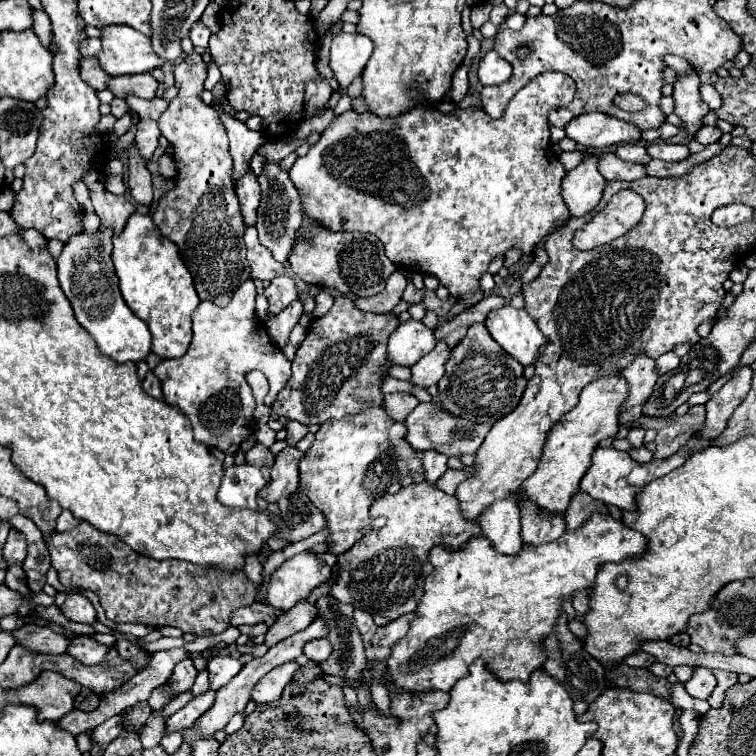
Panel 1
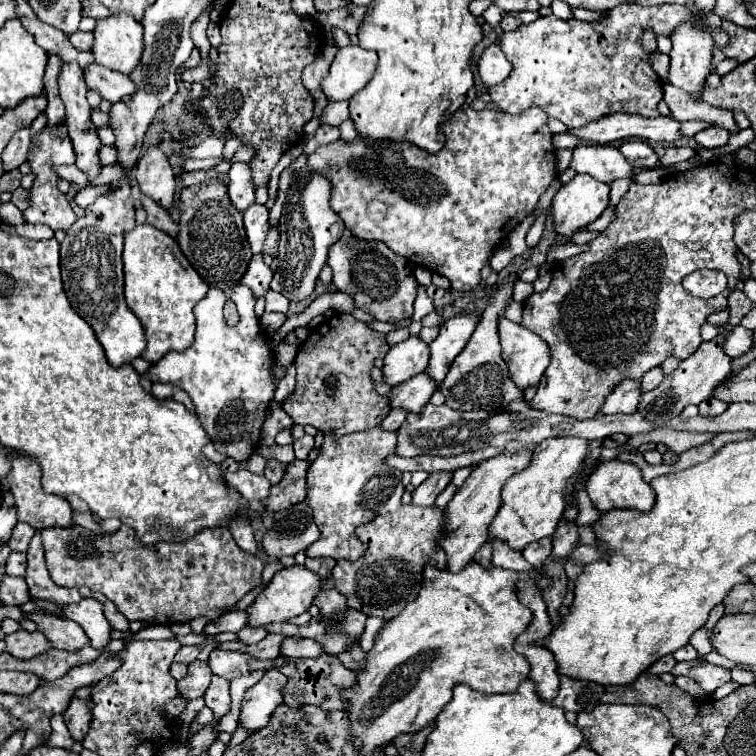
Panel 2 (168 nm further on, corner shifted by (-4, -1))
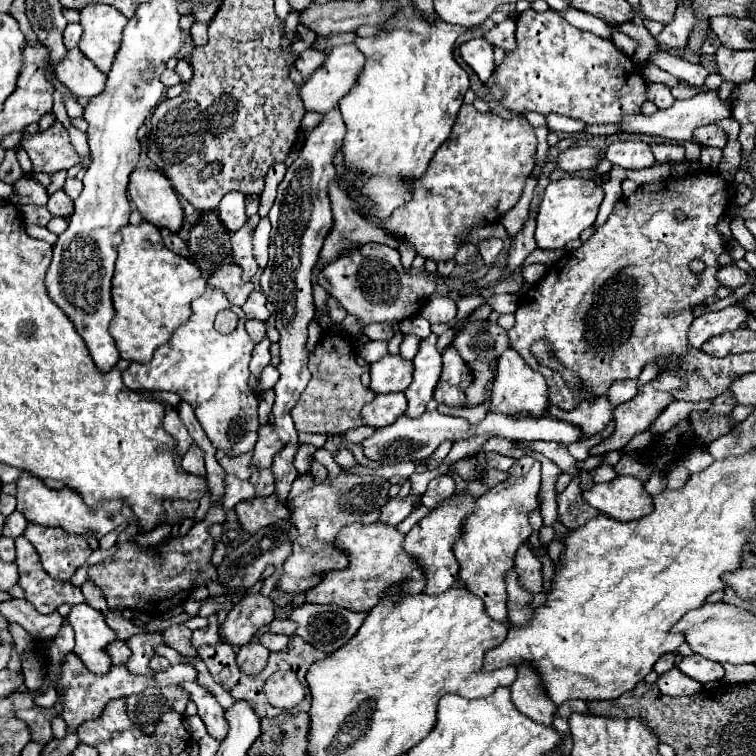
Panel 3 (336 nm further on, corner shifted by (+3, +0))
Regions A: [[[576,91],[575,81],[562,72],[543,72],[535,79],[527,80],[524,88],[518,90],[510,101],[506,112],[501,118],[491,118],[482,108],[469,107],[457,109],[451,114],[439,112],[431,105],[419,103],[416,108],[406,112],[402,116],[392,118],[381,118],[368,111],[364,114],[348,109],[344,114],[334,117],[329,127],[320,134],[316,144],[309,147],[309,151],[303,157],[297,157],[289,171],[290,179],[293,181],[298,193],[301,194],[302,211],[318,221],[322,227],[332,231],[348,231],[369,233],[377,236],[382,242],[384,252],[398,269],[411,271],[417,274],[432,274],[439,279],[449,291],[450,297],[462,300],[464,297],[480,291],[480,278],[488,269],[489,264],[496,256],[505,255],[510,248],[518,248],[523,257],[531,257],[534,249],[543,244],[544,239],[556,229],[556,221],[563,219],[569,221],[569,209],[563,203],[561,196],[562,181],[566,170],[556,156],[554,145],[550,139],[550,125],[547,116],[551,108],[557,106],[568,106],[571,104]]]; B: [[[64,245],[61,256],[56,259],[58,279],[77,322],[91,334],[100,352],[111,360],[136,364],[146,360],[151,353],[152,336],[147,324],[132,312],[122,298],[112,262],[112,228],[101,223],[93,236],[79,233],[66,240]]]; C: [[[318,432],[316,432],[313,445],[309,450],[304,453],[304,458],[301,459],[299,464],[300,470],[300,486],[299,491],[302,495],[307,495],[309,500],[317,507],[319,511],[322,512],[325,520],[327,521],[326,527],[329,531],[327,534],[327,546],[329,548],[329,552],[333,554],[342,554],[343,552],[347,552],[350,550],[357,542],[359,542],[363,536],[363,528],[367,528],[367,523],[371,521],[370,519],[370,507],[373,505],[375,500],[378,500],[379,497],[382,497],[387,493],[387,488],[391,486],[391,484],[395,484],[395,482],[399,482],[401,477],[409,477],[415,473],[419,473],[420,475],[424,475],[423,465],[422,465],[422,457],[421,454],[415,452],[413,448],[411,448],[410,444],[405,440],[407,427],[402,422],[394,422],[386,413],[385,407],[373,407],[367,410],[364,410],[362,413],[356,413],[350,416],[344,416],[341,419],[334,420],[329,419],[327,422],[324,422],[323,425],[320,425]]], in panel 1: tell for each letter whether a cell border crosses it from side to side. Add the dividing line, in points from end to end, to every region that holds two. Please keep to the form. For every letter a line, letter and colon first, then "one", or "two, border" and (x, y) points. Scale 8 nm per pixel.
A: one
B: one
C: one

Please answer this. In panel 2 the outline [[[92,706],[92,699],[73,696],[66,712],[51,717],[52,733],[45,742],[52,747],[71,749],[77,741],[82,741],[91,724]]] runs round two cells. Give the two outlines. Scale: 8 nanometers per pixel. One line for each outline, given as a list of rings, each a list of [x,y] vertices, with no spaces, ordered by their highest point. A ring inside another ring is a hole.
[[[73,696],[66,712],[63,712],[65,725],[70,735],[77,741],[82,741],[88,731],[92,719],[92,699],[80,699]]]
[[[58,714],[50,719],[50,728],[52,733],[49,738],[45,739],[45,742],[52,747],[71,749],[77,740],[70,735],[63,714]]]

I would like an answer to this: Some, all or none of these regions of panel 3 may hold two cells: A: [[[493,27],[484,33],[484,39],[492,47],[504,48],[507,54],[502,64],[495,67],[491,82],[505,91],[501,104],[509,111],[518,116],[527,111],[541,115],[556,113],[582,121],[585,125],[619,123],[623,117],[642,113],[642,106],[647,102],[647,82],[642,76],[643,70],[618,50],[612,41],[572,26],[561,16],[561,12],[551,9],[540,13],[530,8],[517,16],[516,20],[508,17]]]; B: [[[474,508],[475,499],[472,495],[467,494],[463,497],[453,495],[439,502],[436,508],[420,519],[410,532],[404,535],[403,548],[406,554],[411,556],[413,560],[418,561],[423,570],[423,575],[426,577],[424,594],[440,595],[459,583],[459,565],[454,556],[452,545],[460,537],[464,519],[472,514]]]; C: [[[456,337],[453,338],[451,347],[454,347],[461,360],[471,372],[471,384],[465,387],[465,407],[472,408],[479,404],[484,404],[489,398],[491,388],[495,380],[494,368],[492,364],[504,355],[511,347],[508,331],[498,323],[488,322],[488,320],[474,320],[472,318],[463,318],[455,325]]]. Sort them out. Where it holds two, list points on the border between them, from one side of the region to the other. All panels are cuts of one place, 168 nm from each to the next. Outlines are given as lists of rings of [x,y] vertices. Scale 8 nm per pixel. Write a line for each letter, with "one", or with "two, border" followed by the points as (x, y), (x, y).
A: two, border (515, 20), (514, 37), (516, 48), (507, 53)
B: one
C: one

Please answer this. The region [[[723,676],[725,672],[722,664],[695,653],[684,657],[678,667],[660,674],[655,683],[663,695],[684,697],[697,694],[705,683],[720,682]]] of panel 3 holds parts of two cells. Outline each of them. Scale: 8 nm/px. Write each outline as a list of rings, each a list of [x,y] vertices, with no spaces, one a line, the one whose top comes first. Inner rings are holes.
[[[692,654],[684,657],[678,669],[694,681],[701,682],[702,685],[711,681],[719,681],[725,676],[722,664],[708,660],[700,654]]]
[[[672,667],[669,672],[660,674],[655,683],[663,695],[673,697],[697,694],[699,690],[704,688],[701,682],[694,681],[693,678],[684,675],[678,667]]]

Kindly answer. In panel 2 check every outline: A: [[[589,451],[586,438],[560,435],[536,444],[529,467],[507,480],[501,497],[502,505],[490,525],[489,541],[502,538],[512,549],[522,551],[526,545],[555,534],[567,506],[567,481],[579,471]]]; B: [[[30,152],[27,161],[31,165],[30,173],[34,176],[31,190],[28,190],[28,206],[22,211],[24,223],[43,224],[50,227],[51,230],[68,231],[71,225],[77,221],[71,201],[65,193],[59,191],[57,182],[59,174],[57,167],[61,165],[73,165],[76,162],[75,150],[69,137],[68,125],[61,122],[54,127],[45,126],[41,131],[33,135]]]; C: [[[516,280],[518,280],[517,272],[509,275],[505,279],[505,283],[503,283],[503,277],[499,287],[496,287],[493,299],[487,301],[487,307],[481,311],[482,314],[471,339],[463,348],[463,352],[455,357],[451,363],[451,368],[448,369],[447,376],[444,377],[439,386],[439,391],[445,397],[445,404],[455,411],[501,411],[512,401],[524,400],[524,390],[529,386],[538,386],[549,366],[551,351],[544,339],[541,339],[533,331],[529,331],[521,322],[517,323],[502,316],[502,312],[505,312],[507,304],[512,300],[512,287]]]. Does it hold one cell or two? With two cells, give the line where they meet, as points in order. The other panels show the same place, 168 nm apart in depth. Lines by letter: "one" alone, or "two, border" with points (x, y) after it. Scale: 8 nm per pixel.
A: one
B: one
C: two, border (501, 315), (497, 321), (501, 356), (506, 363), (510, 378), (523, 390)

